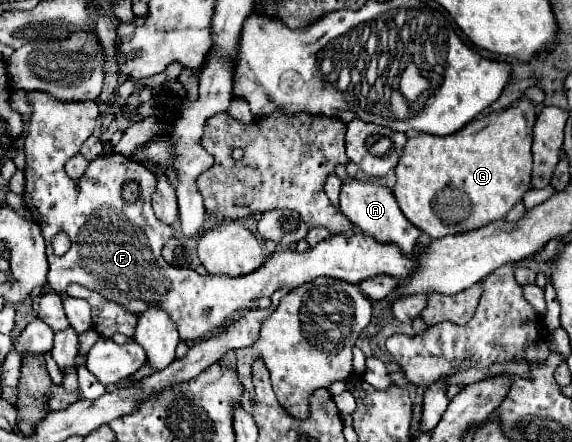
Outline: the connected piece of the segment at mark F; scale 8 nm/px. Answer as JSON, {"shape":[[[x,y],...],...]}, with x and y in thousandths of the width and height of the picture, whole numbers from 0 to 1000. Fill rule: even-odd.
{"shape":[[[66,206],[49,210],[49,219],[52,219],[52,238],[56,238],[56,260],[52,260],[45,324],[42,324],[42,342],[45,342],[42,455],[59,491],[59,500],[66,500],[66,509],[77,527],[77,541],[80,541],[80,577],[84,577],[84,600],[87,600],[84,645],[105,667],[115,663],[115,649],[122,640],[136,640],[136,645],[147,645],[147,649],[182,667],[192,681],[213,690],[217,699],[231,704],[234,713],[262,699],[262,695],[280,695],[311,735],[318,771],[343,771],[343,767],[357,767],[364,753],[378,749],[388,731],[395,731],[402,717],[413,717],[420,704],[427,708],[434,699],[444,699],[448,681],[455,672],[472,672],[490,649],[500,649],[510,658],[538,636],[549,636],[552,627],[580,627],[580,631],[608,636],[615,645],[626,645],[629,636],[636,636],[643,627],[657,627],[657,622],[713,631],[731,604],[731,577],[738,572],[734,550],[727,550],[724,568],[717,577],[710,577],[696,563],[696,554],[661,550],[654,536],[643,536],[636,527],[577,532],[573,541],[559,545],[552,559],[535,563],[531,572],[483,568],[462,590],[462,600],[455,609],[448,609],[448,618],[434,618],[427,627],[346,622],[334,606],[301,604],[283,586],[283,559],[304,532],[304,523],[301,523],[301,514],[294,514],[280,495],[273,495],[273,486],[266,477],[262,446],[273,428],[273,400],[259,382],[252,382],[245,369],[238,369],[231,360],[220,360],[217,351],[189,346],[189,351],[175,351],[171,360],[164,360],[157,369],[157,382],[150,387],[150,396],[140,410],[126,410],[122,400],[115,400],[112,385],[115,364],[138,346],[147,317],[161,305],[164,287],[170,285],[170,269],[175,265],[171,233],[168,229],[112,233],[80,210],[66,210]],[[231,410],[241,414],[245,437],[234,459],[224,459],[213,446],[213,419],[231,414]],[[101,527],[115,527],[126,545],[126,563],[108,581],[98,581],[87,559],[91,536]]]}

